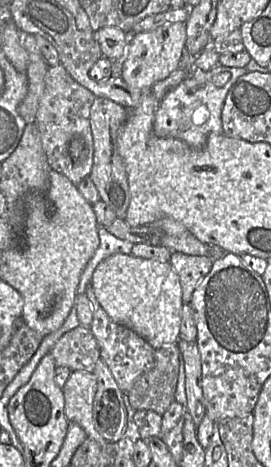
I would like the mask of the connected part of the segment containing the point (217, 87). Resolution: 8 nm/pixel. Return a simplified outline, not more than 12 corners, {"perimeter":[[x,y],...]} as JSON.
{"perimeter":[[246,67],[194,70],[155,110],[157,137],[201,150],[222,134]]}

